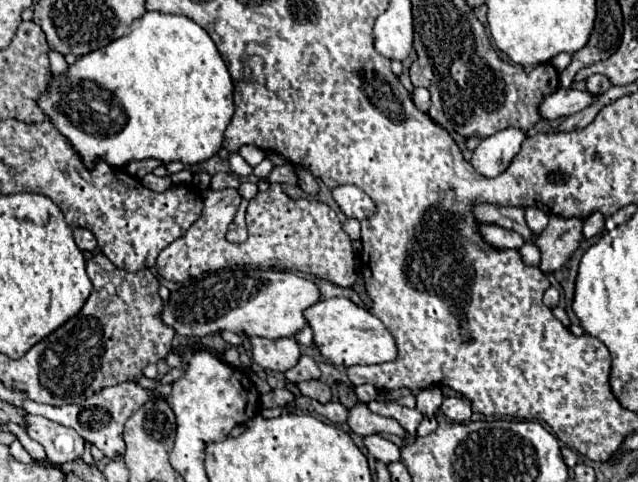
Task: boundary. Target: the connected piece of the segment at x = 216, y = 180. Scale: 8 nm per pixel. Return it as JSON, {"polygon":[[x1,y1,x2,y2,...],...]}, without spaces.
{"polygon":[[215,173,211,177,211,187,213,189,223,189,223,187,235,187,237,189,239,179,233,173]]}

